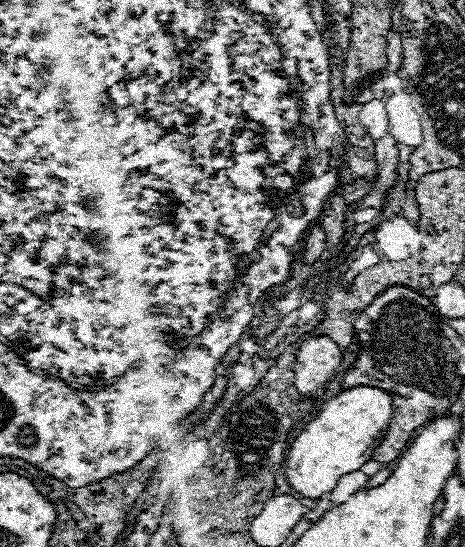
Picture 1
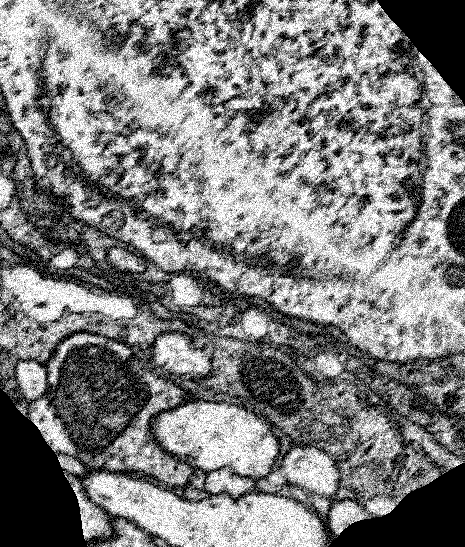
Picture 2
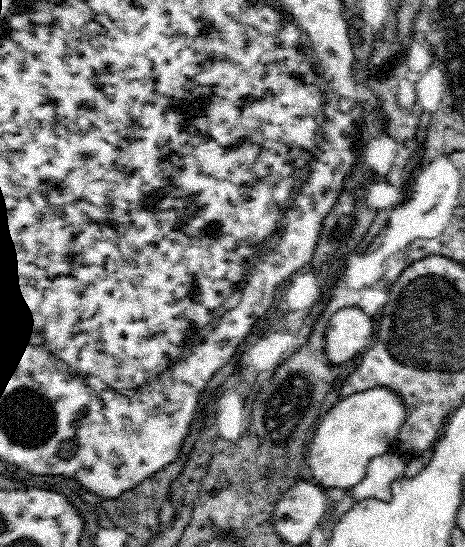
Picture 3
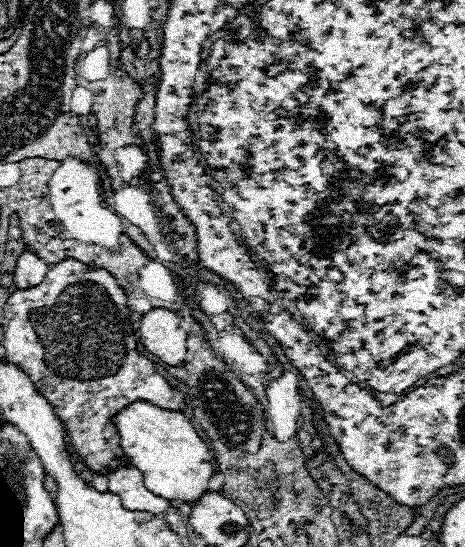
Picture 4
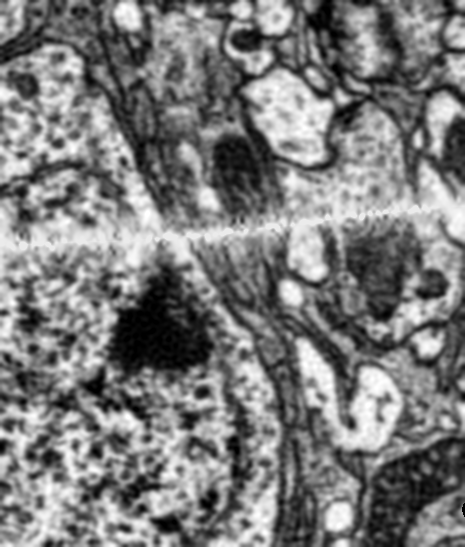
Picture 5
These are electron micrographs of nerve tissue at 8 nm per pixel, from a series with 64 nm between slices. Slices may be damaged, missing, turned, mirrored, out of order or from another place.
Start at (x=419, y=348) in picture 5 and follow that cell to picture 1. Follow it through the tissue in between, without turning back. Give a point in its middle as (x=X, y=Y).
(x=449, y=302)

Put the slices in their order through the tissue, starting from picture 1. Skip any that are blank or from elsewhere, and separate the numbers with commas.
1, 2, 3, 4, 5

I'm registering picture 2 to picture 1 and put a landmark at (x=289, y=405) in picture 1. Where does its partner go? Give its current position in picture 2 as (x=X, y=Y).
(x=228, y=382)

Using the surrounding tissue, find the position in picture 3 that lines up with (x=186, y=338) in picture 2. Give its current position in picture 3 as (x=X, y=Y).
(x=333, y=330)

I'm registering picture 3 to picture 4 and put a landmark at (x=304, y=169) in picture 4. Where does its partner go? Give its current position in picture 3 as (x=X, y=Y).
(x=204, y=163)

